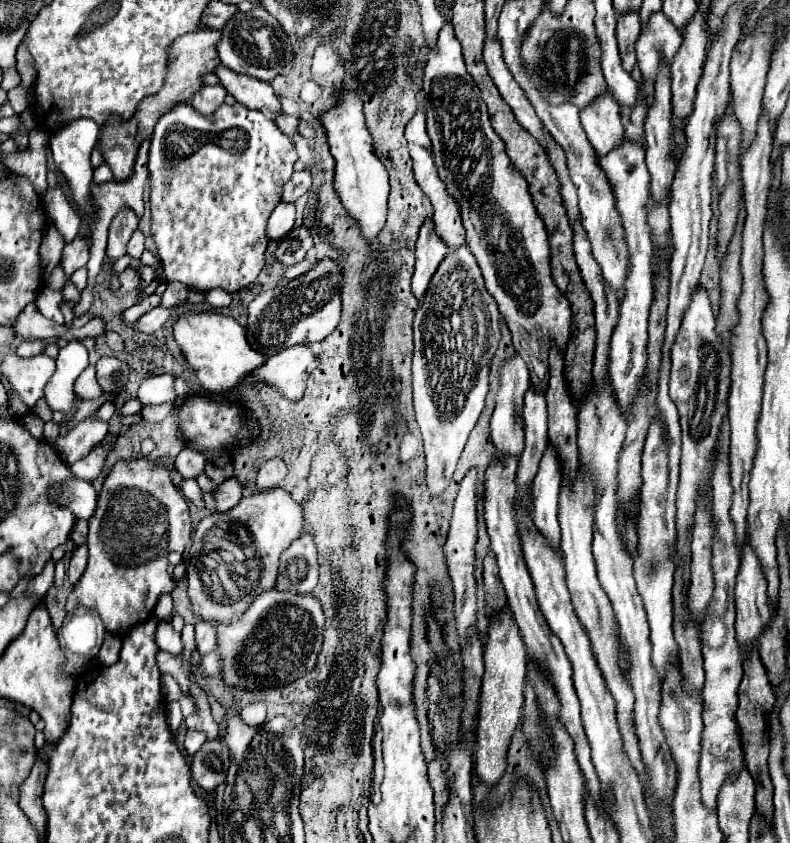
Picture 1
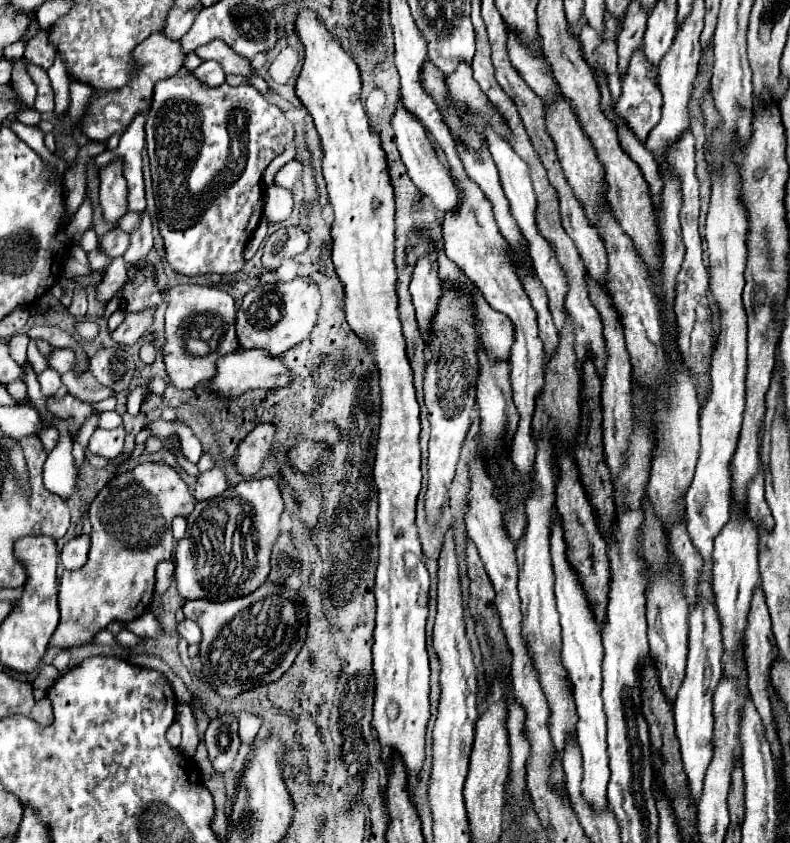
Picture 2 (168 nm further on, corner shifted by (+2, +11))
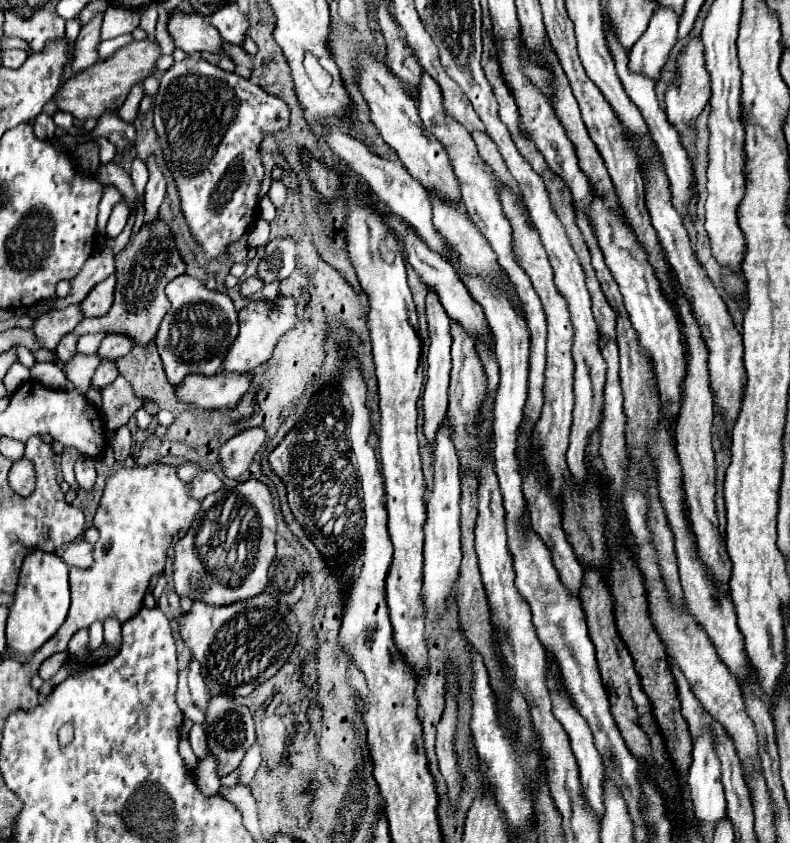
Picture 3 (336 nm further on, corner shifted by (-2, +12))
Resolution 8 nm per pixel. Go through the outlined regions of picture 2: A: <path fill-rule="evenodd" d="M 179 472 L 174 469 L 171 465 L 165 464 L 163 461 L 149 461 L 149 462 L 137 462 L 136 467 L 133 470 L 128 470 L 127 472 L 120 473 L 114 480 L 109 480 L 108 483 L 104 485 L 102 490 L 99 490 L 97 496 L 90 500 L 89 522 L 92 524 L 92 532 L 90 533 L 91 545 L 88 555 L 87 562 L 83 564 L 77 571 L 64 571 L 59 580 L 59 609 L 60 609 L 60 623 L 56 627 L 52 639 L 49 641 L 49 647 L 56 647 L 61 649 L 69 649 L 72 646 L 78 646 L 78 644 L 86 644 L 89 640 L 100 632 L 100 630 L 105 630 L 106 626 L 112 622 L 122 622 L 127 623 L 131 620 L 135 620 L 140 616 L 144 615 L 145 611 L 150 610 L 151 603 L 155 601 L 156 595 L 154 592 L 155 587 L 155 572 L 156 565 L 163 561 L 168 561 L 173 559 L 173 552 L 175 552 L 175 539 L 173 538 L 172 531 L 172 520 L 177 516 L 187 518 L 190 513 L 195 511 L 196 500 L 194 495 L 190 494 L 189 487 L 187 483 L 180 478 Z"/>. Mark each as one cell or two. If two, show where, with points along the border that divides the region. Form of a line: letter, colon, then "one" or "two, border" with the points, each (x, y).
A: one

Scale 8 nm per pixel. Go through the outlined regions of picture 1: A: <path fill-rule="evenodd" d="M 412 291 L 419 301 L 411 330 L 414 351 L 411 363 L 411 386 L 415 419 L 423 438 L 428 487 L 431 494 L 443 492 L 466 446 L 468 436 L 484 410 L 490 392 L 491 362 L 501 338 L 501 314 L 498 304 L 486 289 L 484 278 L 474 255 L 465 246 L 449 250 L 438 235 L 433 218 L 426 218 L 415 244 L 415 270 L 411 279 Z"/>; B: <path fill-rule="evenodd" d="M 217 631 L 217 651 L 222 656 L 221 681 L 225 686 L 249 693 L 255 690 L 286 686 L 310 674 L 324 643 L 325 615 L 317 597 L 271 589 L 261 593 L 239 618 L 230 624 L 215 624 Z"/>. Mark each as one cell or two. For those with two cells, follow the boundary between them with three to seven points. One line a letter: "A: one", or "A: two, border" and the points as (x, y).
A: two, border (448, 249), (430, 276), (421, 302)
B: one

